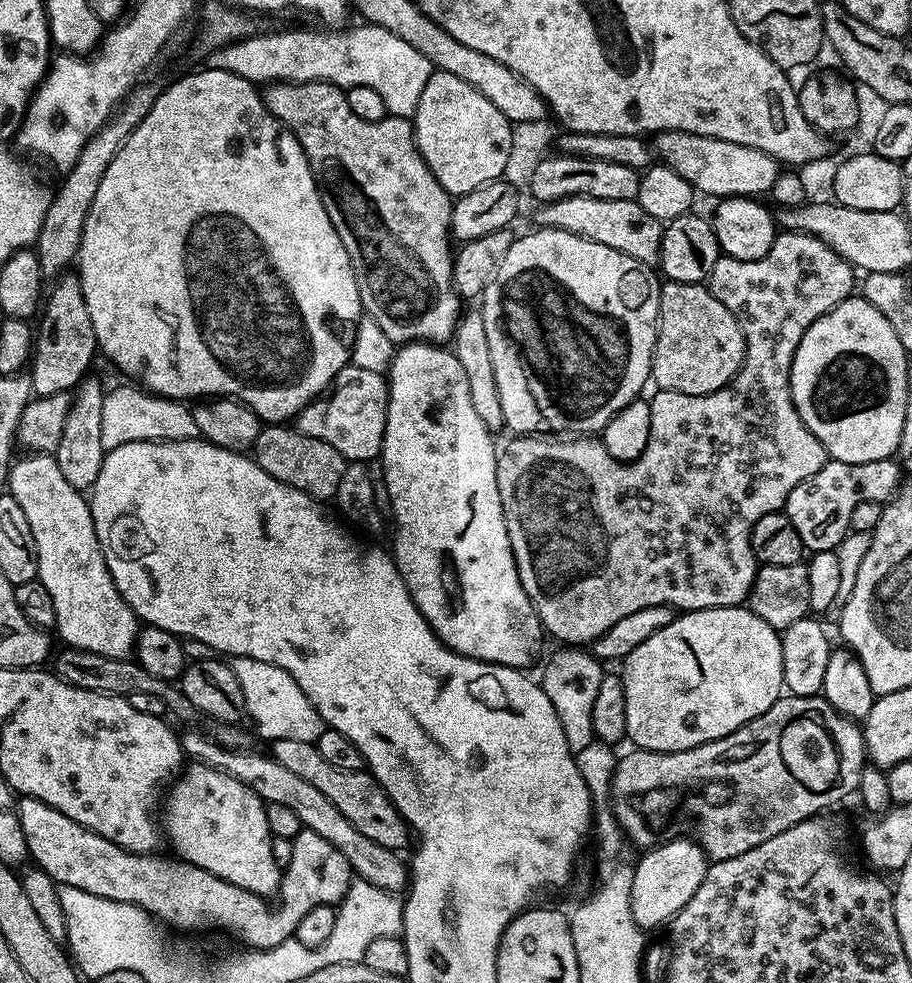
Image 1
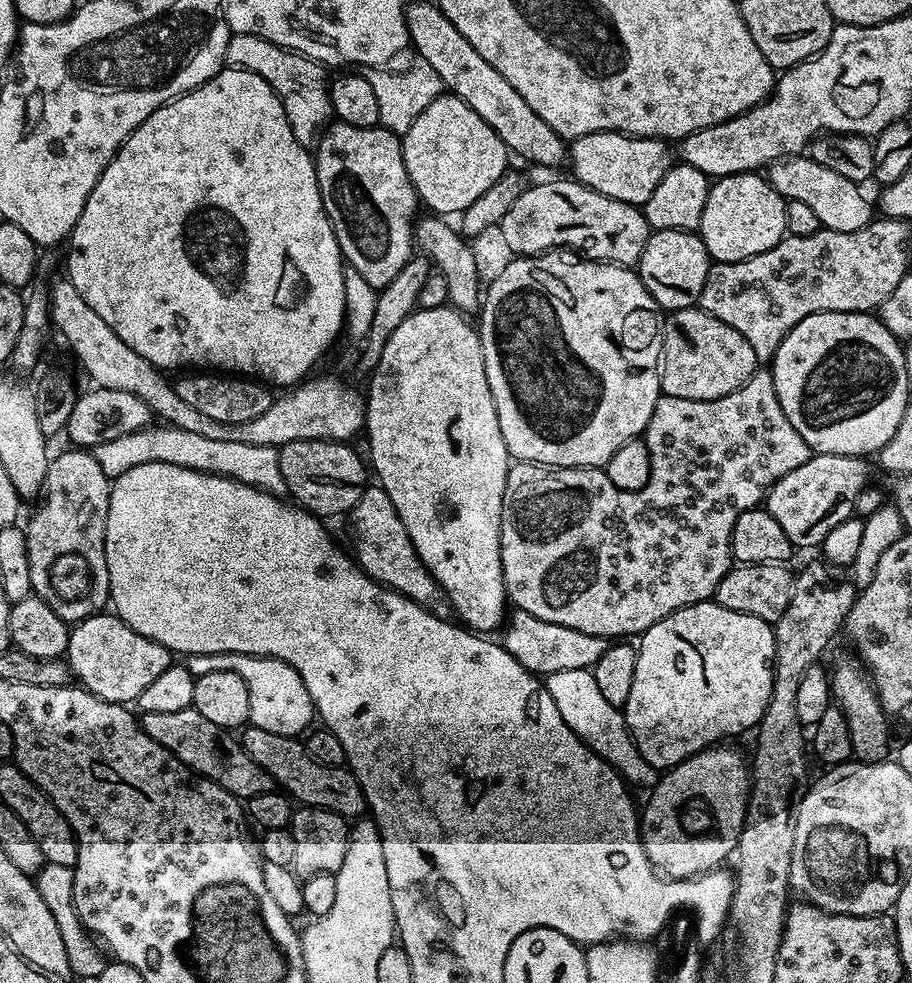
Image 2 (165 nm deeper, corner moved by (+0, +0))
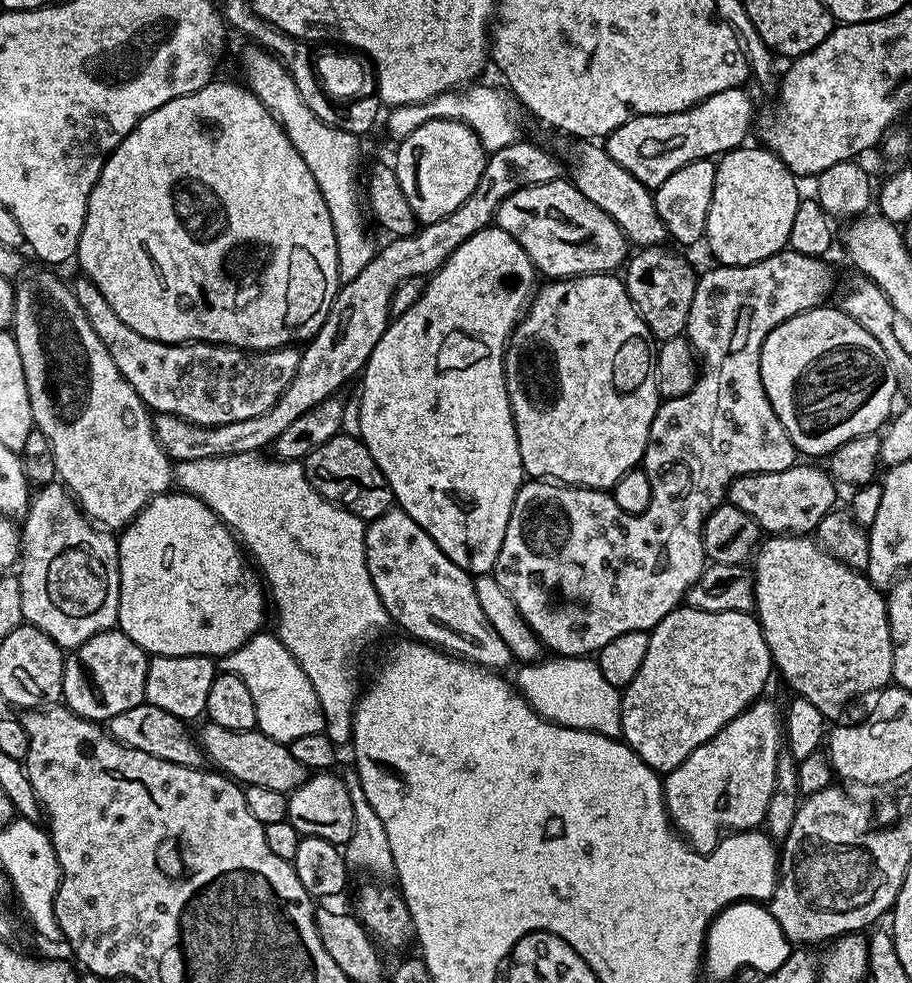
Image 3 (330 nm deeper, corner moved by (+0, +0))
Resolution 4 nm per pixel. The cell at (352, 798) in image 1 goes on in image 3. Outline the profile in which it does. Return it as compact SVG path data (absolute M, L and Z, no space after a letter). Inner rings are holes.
M205 723L205 728L198 732L198 743L205 757L210 761L213 769L219 770L225 776L236 781L241 786L267 786L269 790L278 790L285 794L291 794L295 788L302 786L308 779L310 773L302 766L302 762L294 759L294 754L290 754L288 745L279 744L274 738L270 738L264 732L253 730L243 732L242 730L226 730L226 726Z

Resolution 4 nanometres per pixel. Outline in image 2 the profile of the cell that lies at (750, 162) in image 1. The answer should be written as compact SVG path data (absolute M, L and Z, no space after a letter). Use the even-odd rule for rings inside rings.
M801 154L776 161L769 165L766 178L785 200L803 202L804 205L810 206L810 210L818 214L821 228L853 232L862 230L874 219L872 208L868 205L867 198L861 192L863 189L858 184L836 174L834 170L827 169L821 163L814 162L809 155Z

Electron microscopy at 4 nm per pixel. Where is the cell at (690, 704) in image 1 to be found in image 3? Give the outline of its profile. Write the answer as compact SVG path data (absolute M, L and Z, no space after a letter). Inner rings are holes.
M678 606L658 626L653 628L646 646L646 658L634 682L623 689L620 697L620 730L622 739L633 748L654 771L673 772L689 754L702 746L718 730L722 730L738 714L761 699L768 675L773 675L772 655L766 646L764 631L755 615L746 612L707 612L687 606Z

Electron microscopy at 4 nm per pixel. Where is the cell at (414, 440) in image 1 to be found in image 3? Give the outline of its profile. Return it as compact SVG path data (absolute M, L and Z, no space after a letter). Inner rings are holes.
M489 226L487 228L483 228L478 234L474 234L470 238L466 238L466 242L462 242L462 246L458 246L458 250L454 250L454 254L450 254L448 261L442 265L437 272L431 273L430 279L424 285L422 298L418 298L418 302L414 306L410 306L410 310L406 310L406 314L395 317L395 319L389 323L388 328L384 331L382 338L378 342L378 346L374 346L374 350L368 359L368 364L364 367L364 371L362 373L362 381L364 380L364 385L360 388L359 439L363 440L365 446L367 446L370 450L370 454L374 458L374 462L378 462L378 466L382 470L382 474L386 478L386 482L390 482L390 490L392 491L395 503L401 508L401 510L403 510L403 512L410 514L410 518L414 518L414 522L418 522L418 526L422 526L422 530L426 530L426 534L430 534L430 538L434 538L434 542L438 542L438 546L442 550L442 554L446 554L446 558L450 558L450 562L454 562L458 566L462 566L462 570L466 570L467 572L471 572L473 574L488 574L495 569L496 559L498 558L498 550L502 550L502 538L506 538L506 526L510 522L510 510L514 506L514 498L518 494L520 485L525 483L526 480L526 473L524 467L522 466L522 454L518 450L516 423L512 417L512 407L510 406L508 387L506 386L504 353L506 351L506 345L512 335L512 329L520 323L534 295L534 289L537 287L536 279L538 279L536 267L532 265L532 260L526 254L526 250L522 250L522 246L517 240L510 238L510 234L508 232L503 232L503 230L498 227Z

